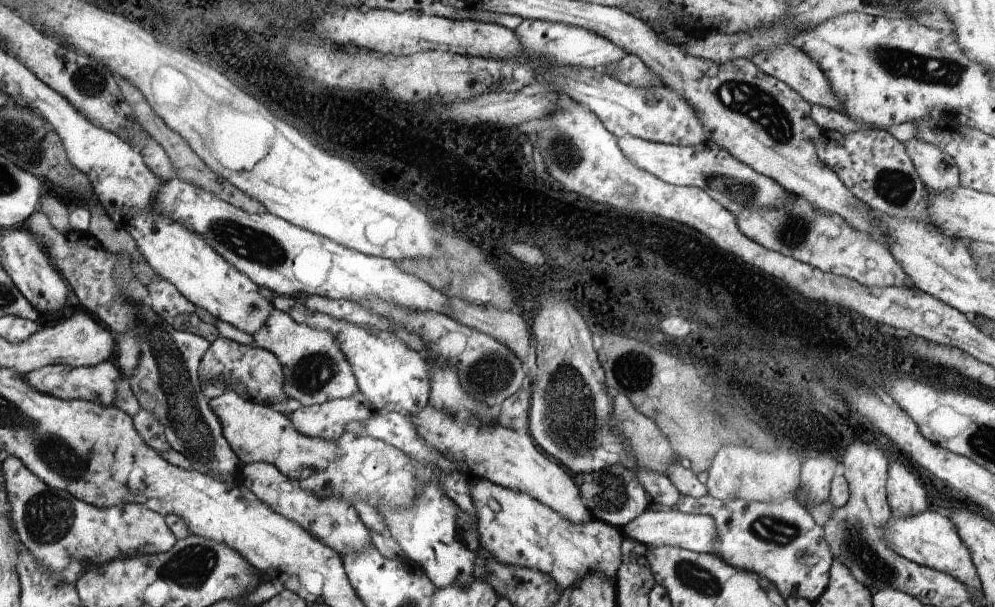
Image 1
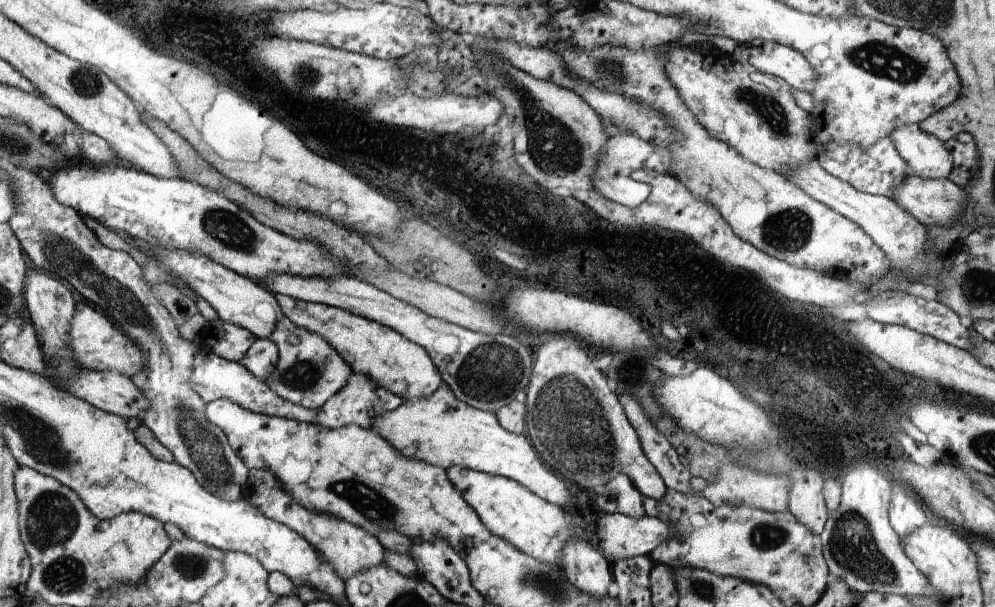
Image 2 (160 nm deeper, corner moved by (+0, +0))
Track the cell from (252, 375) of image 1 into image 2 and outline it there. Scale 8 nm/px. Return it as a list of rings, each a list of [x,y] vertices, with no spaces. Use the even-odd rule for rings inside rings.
[[[256,338],[238,362],[264,382],[278,362],[278,347],[269,338]]]

